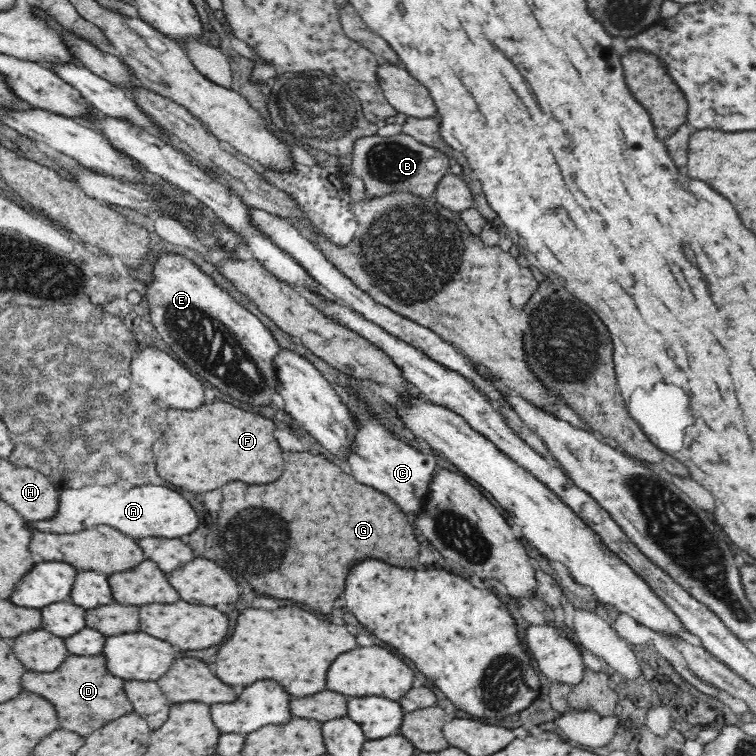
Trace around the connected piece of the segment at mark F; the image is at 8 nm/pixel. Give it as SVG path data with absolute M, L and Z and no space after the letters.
M214 400L206 402L198 410L168 410L170 430L164 432L164 444L154 444L156 450L156 466L158 474L184 490L192 492L208 492L228 484L228 480L244 480L248 484L268 484L274 482L282 474L282 450L274 438L274 422L256 416L254 412L240 410L228 402Z

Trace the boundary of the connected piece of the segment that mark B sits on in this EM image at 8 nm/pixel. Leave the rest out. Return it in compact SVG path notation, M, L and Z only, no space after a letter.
M404 132L390 136L372 136L358 138L352 149L352 171L361 178L365 194L381 197L396 191L408 191L422 198L433 198L439 180L450 173L449 157L441 150L418 142Z

